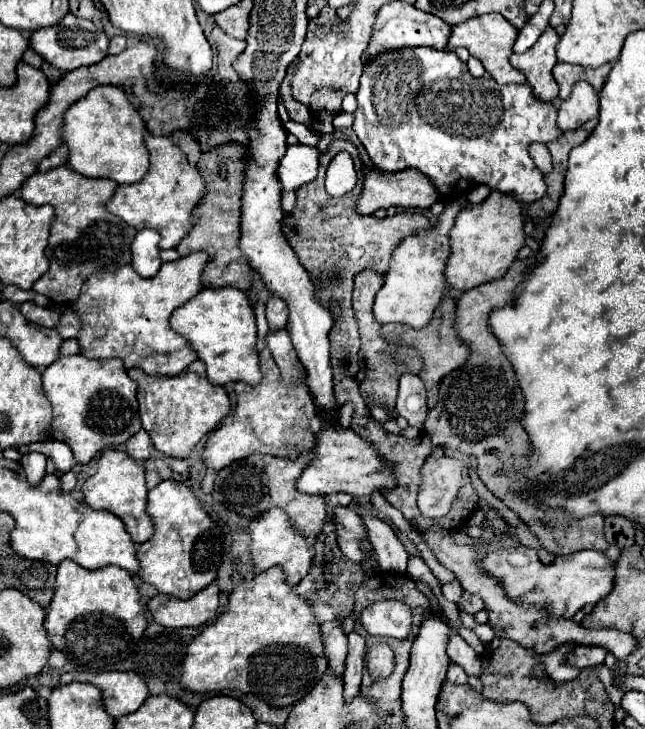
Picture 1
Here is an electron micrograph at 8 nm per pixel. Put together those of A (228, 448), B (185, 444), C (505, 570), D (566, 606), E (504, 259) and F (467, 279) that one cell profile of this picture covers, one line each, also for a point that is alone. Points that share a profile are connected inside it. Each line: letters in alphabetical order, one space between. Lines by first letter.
A
B
C D
E F

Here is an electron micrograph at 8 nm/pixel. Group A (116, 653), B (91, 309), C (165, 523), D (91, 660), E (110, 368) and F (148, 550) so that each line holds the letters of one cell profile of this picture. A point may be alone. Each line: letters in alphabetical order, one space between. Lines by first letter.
A D
B
C F
E

